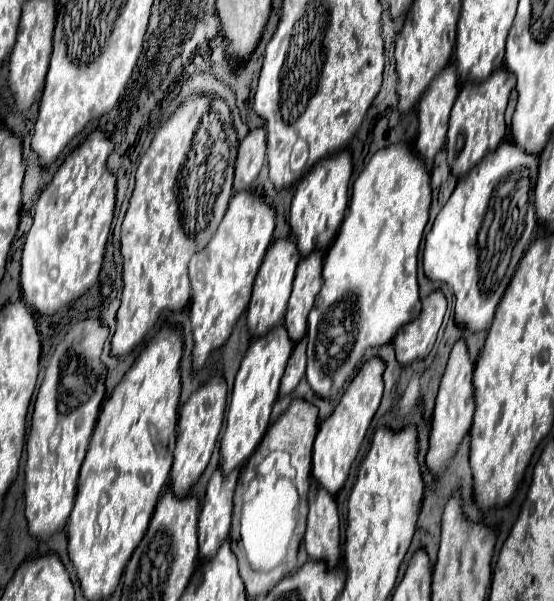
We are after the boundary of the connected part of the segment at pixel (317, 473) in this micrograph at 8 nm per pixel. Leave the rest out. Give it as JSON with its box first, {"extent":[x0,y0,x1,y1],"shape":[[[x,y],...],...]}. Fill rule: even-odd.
{"extent":[312,356,384,494],"shape":[[[374,356],[374,358],[366,360],[362,364],[362,368],[358,370],[358,374],[348,384],[348,388],[344,390],[334,412],[318,428],[314,450],[312,450],[312,476],[330,494],[336,494],[342,488],[342,484],[346,482],[348,470],[358,454],[358,448],[360,448],[364,434],[372,422],[372,416],[378,410],[382,390],[384,390],[382,372],[384,372],[382,358]]]}

